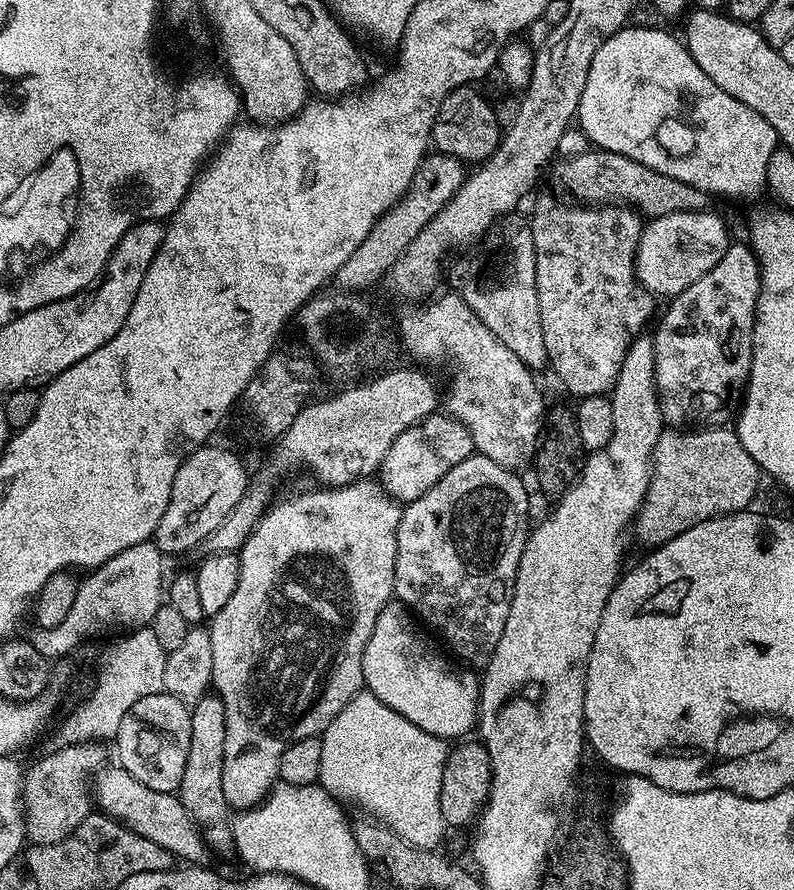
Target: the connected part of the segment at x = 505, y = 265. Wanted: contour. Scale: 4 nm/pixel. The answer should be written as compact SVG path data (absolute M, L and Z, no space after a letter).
M520 214L503 217L504 252L496 260L472 260L469 264L456 264L452 268L451 287L459 291L470 310L478 314L482 326L506 346L514 350L520 361L528 368L539 370L548 364L546 338L542 338L542 318L538 310L536 289L536 255L532 225Z

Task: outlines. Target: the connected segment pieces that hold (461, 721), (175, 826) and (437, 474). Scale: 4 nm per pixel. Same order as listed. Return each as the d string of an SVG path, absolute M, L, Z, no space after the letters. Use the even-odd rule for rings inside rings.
M399 602L389 603L382 614L378 614L378 622L374 622L370 642L366 642L364 651L367 691L373 692L379 700L386 702L386 706L410 722L420 720L420 728L430 734L441 738L460 738L460 728L471 733L477 727L480 711L480 680L477 673L460 670L460 680L464 680L464 684L456 684L456 680L444 672L447 664L432 660L432 656L428 656L431 648L416 644L416 636L412 636L413 622L409 609Z
M105 766L94 776L94 800L99 811L142 834L142 838L150 838L150 842L158 842L173 857L184 862L200 862L206 851L204 833L199 824L182 806L179 795L150 790L150 786L142 786L138 778L134 778L126 769L119 766Z
M433 414L394 438L394 446L386 450L386 458L380 463L378 479L397 502L417 500L473 452L470 430L466 430L461 420L447 414Z

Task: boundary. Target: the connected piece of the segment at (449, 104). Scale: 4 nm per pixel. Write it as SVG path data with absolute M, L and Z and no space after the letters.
M472 86L456 88L440 103L430 137L435 151L456 156L472 166L489 160L496 153L496 147L502 139L502 121L497 109L492 109L487 98L474 89Z

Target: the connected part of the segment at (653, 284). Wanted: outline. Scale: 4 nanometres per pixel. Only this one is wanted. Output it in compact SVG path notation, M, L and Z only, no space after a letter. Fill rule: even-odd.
M713 210L699 212L675 212L651 217L640 229L640 241L636 247L636 277L642 287L653 297L671 298L686 290L702 274L714 270L726 254L730 237L724 220Z

